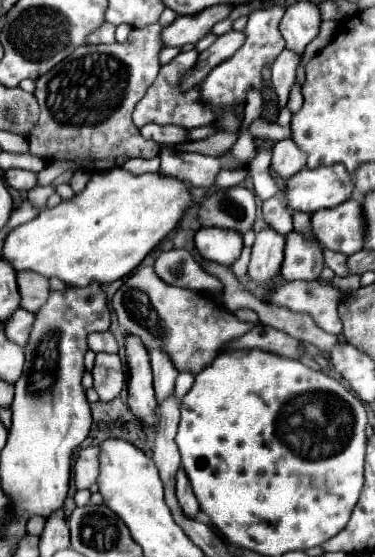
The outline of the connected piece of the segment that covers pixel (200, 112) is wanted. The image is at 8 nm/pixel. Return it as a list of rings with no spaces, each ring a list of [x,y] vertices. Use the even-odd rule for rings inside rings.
[[[197,50],[177,54],[169,64],[161,66],[157,80],[151,84],[145,98],[135,106],[133,122],[135,122],[137,128],[141,128],[149,122],[155,122],[155,124],[175,124],[175,126],[183,126],[183,128],[189,130],[189,128],[195,128],[195,126],[205,126],[205,124],[209,124],[209,120],[213,122],[215,112],[209,110],[211,106],[205,106],[205,102],[201,100],[199,86],[195,86],[193,90],[183,92],[183,94],[179,90],[179,80],[183,76],[185,68],[191,68],[195,64],[195,54],[197,54]]]

